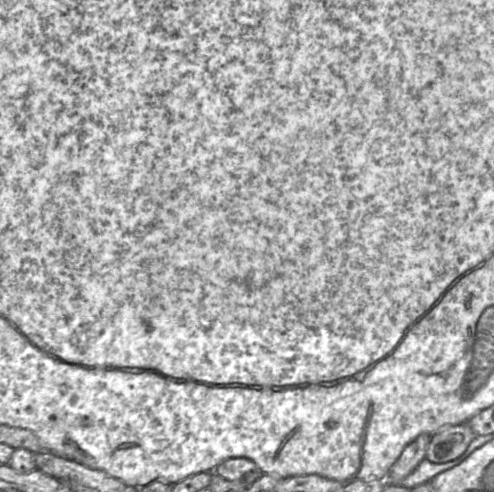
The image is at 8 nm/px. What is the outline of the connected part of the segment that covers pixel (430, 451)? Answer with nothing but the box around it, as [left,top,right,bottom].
[425,423,476,463]

